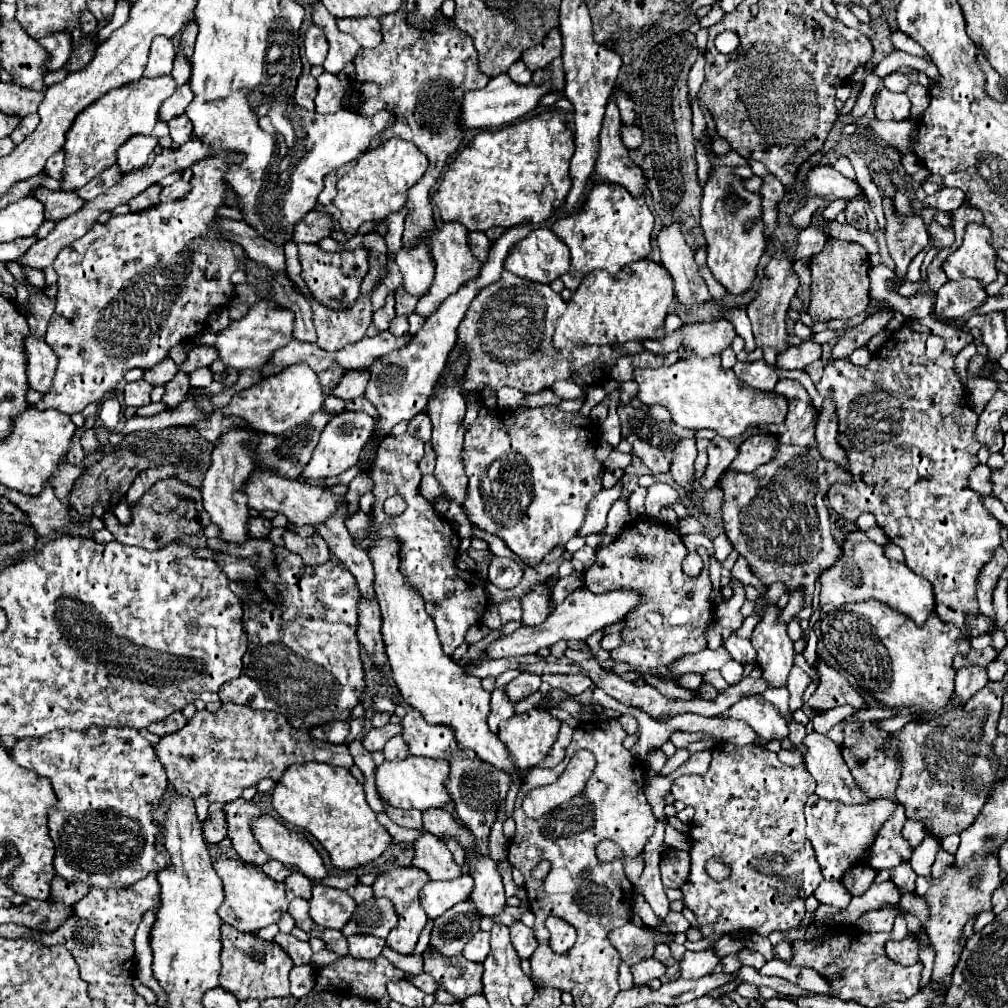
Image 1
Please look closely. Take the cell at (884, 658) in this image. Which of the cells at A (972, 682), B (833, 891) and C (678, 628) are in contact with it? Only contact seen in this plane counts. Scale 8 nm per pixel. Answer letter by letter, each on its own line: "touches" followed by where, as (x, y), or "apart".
A: touches (954, 683)
B: apart
C: apart

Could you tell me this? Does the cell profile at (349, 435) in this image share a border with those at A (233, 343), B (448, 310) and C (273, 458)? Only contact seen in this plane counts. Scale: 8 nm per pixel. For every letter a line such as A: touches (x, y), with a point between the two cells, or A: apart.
A: apart
B: touches (372, 429)
C: touches (315, 446)

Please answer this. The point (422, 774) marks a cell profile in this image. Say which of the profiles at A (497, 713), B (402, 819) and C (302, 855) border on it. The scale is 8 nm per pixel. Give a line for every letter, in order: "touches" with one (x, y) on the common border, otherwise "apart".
A: apart
B: touches (409, 809)
C: apart

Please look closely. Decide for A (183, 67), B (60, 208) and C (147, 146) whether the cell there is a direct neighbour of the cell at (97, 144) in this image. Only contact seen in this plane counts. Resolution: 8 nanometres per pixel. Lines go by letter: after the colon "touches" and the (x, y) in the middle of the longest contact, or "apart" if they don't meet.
A: touches (173, 80)
B: touches (66, 191)
C: touches (125, 142)

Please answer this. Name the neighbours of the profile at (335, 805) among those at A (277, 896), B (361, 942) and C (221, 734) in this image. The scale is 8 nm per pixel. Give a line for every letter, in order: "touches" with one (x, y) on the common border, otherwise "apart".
A: apart
B: apart
C: touches (312, 762)

